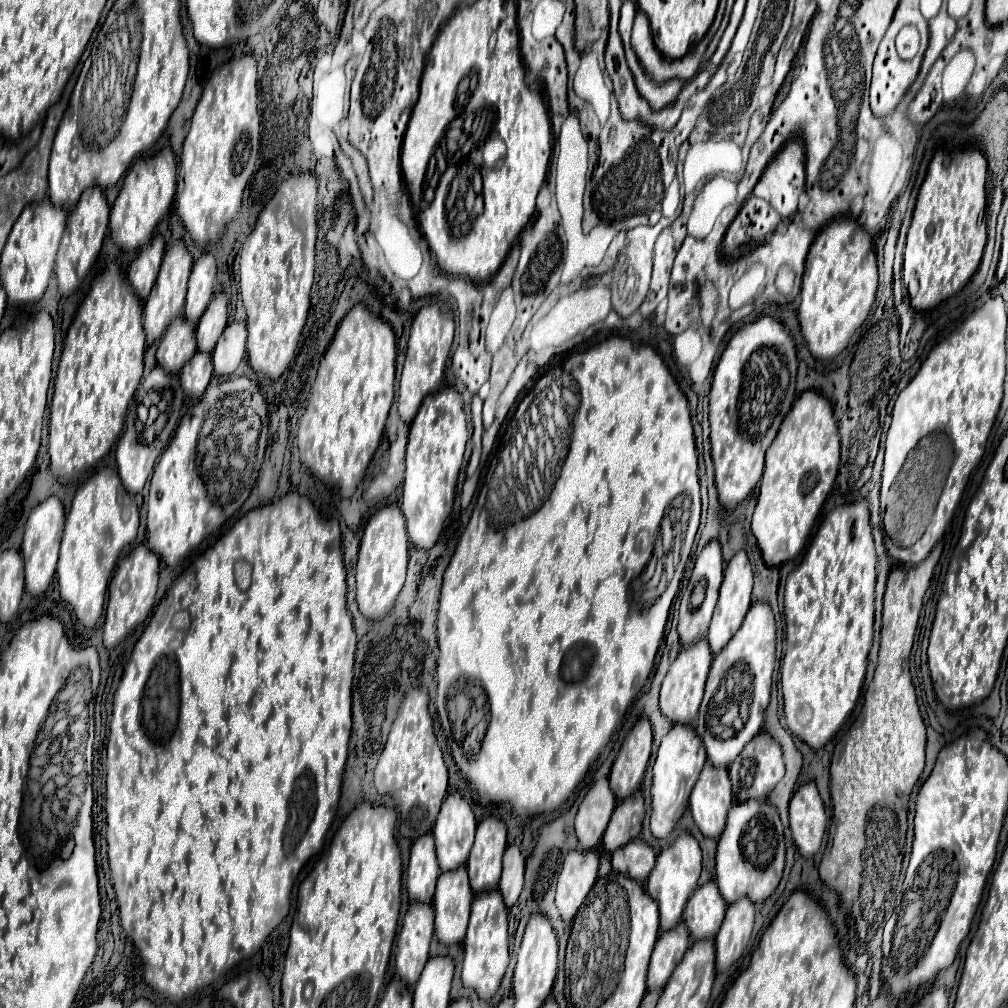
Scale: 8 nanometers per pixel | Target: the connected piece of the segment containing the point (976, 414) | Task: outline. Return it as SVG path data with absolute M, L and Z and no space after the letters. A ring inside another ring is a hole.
M993 296L991 300L987 300L979 310L975 310L973 314L969 314L969 318L961 324L961 328L957 328L957 330L953 330L947 338L943 338L939 344L935 344L933 346L933 350L929 352L929 356L925 358L925 362L921 364L921 368L919 368L919 372L917 372L917 376L907 384L907 388L897 396L897 400L895 400L895 406L893 406L893 414L891 414L891 426L889 426L889 432L887 432L887 442L885 442L885 466L883 466L882 471L882 481L880 488L880 509L882 512L882 526L883 526L883 510L885 510L885 498L887 498L887 494L889 494L889 486L893 484L893 480L895 480L895 476L899 474L899 470L901 470L901 466L903 466L903 462L905 462L905 458L907 458L907 454L915 448L915 444L923 438L923 436L927 436L929 432L933 432L933 430L943 430L947 436L951 436L951 440L953 440L953 450L955 450L955 462L953 462L953 466L951 466L951 470L949 470L949 476L947 476L947 484L945 484L945 492L941 492L941 496L939 496L939 500L937 500L937 506L935 506L935 512L933 512L933 518L931 518L931 522L927 524L927 528L925 528L925 534L923 534L923 538L919 538L919 542L915 542L913 546L909 546L909 548L899 548L899 546L895 546L893 542L887 542L887 538L883 540L885 542L885 548L889 548L889 554L893 556L893 558L897 558L897 560L901 560L901 562L907 562L907 564L919 564L921 560L925 560L925 556L931 552L931 548L939 542L939 538L943 536L943 532L945 532L945 528L947 528L947 524L951 522L951 518L953 518L953 512L955 512L955 508L957 508L957 504L959 504L959 500L961 500L961 494L963 494L963 490L965 490L965 484L967 484L967 480L969 480L969 474L971 474L971 470L979 464L979 460L981 460L981 456L983 456L983 452L985 452L985 444L987 444L987 436L989 436L989 432L991 432L991 428L993 428L993 422L995 422L995 416L997 416L997 412L999 412L999 404L1001 404L1001 398L1003 398L1003 382L1005 380L1005 328L1007 328L1007 314L1005 314L1005 302L1003 302L1003 298L1001 296Z

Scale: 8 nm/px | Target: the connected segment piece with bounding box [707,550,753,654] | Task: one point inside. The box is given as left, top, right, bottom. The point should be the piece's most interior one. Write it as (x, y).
(735, 596)

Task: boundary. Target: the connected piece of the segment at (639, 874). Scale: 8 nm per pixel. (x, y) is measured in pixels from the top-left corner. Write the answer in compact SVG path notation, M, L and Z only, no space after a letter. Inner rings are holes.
M639 838L627 842L625 846L621 846L619 850L615 850L611 854L613 870L617 870L629 878L635 878L639 882L647 880L649 872L653 870L653 864L655 864L653 848Z

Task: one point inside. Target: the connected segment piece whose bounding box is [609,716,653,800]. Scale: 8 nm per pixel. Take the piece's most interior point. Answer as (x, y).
(631, 762)

